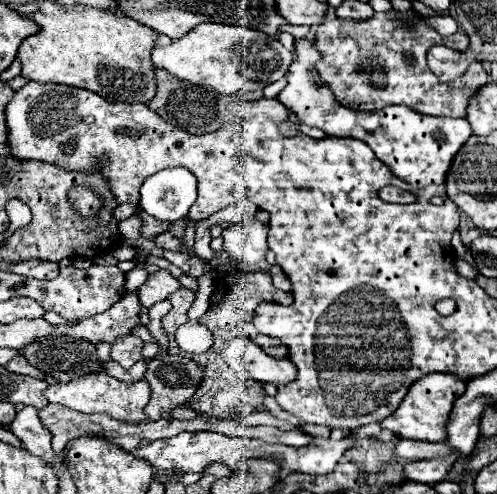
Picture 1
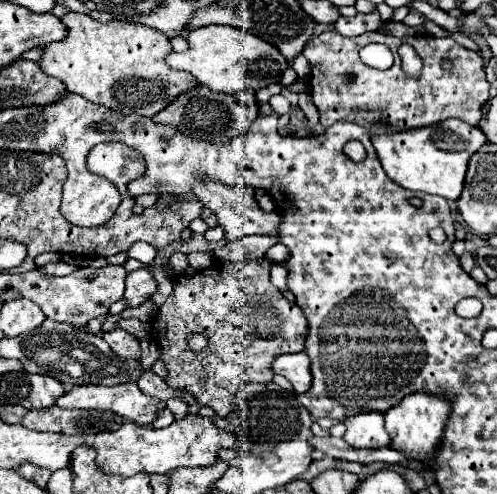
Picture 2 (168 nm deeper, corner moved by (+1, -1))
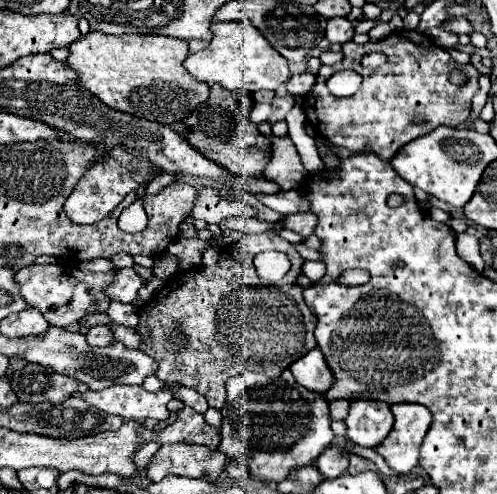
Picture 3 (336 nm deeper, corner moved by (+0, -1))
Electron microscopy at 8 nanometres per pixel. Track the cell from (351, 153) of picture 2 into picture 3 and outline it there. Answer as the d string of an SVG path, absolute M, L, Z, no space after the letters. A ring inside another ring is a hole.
M410 31L408 35L402 33L402 37L394 35L388 39L380 39L376 43L368 41L364 45L348 41L342 45L342 53L344 53L344 59L338 63L338 67L336 65L320 67L320 71L316 75L316 95L310 93L304 99L306 101L304 111L306 111L312 127L316 127L316 131L324 139L328 139L334 145L342 145L342 147L350 149L352 153L358 153L358 151L370 147L380 159L388 161L400 147L404 147L406 143L410 143L412 139L416 139L420 135L434 131L440 125L458 127L468 119L470 107L472 107L472 97L480 89L478 87L478 71L470 63L466 63L466 65L456 63L446 49L438 47L436 43L432 43L432 39L428 39L426 35L420 35L416 31ZM374 49L386 51L386 55L388 55L388 63L376 71L360 65L362 55L368 51L374 51ZM336 69L358 71L364 79L362 89L358 89L354 95L350 95L346 99L334 97L328 91L326 81L330 79L332 73L336 73ZM456 69L466 75L464 85L454 85L450 81L450 73ZM416 115L422 115L426 121L414 123L412 119Z

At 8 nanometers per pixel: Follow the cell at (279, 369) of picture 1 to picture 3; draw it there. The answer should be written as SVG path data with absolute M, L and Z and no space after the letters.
M312 349L304 357L300 357L300 361L294 361L290 365L290 371L296 377L296 383L314 393L324 393L334 381L320 349Z

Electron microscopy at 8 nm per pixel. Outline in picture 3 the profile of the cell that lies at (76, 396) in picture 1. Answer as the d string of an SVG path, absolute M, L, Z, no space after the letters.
M112 385L102 391L88 389L80 397L96 409L110 415L120 415L126 421L144 421L148 417L164 421L170 415L166 405L172 401L172 393L164 389L158 393L148 393L144 387L132 385Z

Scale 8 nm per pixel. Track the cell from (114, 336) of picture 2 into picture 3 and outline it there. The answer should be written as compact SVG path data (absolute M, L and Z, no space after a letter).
M98 325L98 327L90 327L88 335L86 335L88 343L94 345L94 347L108 347L112 345L116 339L114 339L114 333L108 331L106 325Z

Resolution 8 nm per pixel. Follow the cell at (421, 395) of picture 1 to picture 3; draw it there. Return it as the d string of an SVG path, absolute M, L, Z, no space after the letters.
M418 403L390 405L394 411L392 433L376 447L396 473L410 473L418 465L420 445L432 425L432 413Z

